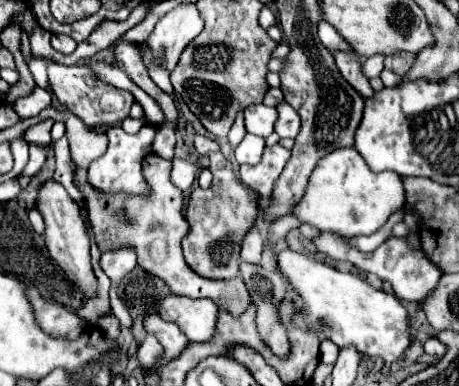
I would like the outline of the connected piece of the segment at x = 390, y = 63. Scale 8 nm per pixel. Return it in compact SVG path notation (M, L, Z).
M394 54L392 58L384 60L384 68L396 72L398 76L404 76L410 70L414 60L416 60L416 56L412 56L412 54Z

